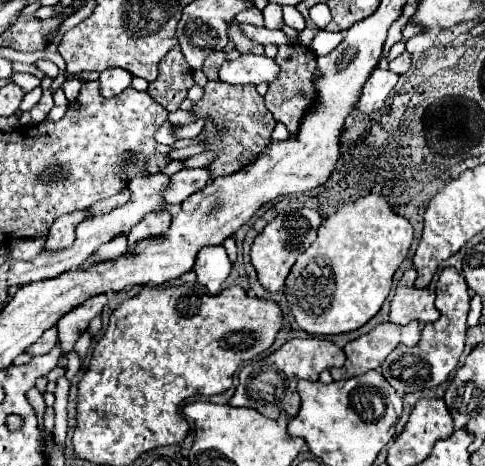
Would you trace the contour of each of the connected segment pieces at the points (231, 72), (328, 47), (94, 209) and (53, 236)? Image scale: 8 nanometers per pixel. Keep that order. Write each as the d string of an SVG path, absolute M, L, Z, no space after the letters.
M242 54L236 60L226 60L220 68L220 80L228 84L270 84L280 74L274 58L264 54Z
M320 30L320 32L314 36L310 48L312 48L312 52L314 52L316 56L320 56L320 54L330 54L330 52L342 42L342 38L344 38L342 32L330 34L330 32L326 32L326 30Z
M128 188L108 199L97 201L88 208L91 217L101 216L113 209L124 205L130 199L130 191Z
M86 210L82 212L76 212L76 214L70 214L70 216L62 216L60 220L56 220L50 228L50 234L48 234L48 240L46 240L46 248L48 250L54 250L58 252L60 248L64 250L66 246L70 246L76 238L76 226L86 220Z

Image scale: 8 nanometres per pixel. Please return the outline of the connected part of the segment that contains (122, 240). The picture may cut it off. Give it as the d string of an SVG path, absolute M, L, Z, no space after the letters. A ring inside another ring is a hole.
M118 236L116 240L112 240L112 244L102 244L98 248L96 254L92 254L82 266L78 266L80 270L88 270L90 266L94 264L100 264L100 262L108 262L108 260L118 260L120 256L126 254L126 236Z

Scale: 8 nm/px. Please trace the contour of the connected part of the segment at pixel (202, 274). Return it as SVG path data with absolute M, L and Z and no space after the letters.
M224 246L202 248L198 252L194 272L196 280L208 288L210 294L218 294L222 282L228 278L232 270L232 262L224 250Z

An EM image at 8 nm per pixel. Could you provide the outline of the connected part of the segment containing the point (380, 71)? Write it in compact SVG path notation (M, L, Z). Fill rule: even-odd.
M378 66L376 72L372 72L368 82L364 84L362 96L358 100L358 110L364 114L380 110L396 82L398 82L398 74L386 70L384 66Z

